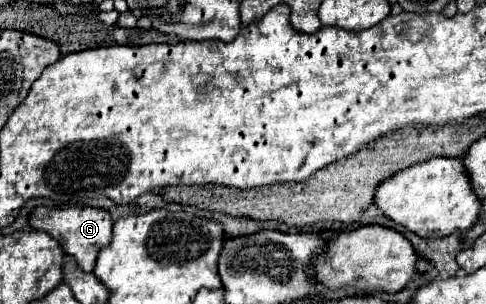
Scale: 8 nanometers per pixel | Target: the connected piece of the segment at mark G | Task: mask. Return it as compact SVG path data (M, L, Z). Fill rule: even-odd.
M36 207L30 213L30 227L38 231L50 233L62 247L62 251L76 259L82 271L92 271L96 263L98 251L110 243L112 239L112 219L110 213L104 209L94 207L64 207L64 209L50 209L50 207Z

